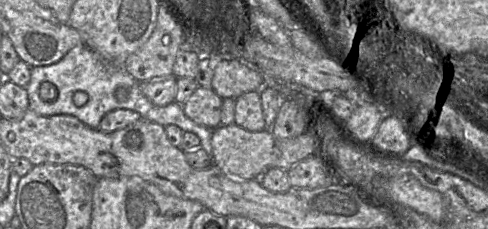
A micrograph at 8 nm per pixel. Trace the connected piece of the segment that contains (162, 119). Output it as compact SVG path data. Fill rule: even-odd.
M78 45L71 49L58 62L48 66L38 66L30 68L30 80L25 87L28 95L29 109L40 116L71 115L80 120L87 127L98 129L103 116L116 109L132 110L140 114L141 118L157 123L163 127L176 125L184 132L191 132L198 136L201 141L201 148L206 151L212 160L211 138L213 129L199 125L189 119L184 111L182 104L172 102L166 106L154 105L140 90L140 82L133 78L121 64L113 64L104 60L97 52L91 50L86 45ZM42 82L52 83L57 90L57 98L53 102L43 101L39 96L39 87ZM76 91L83 91L88 95L88 100L83 106L76 106L73 102L73 95Z

